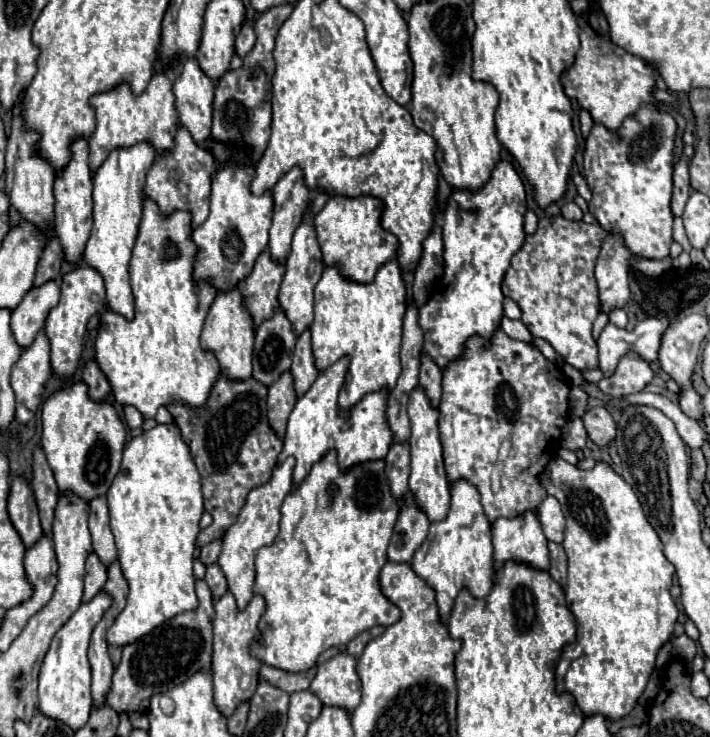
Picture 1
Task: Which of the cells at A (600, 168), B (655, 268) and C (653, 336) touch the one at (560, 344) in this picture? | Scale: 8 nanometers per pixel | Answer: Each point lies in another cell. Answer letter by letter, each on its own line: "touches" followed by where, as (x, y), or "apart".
A: touches (601, 226)
B: touches (594, 273)
C: touches (597, 359)

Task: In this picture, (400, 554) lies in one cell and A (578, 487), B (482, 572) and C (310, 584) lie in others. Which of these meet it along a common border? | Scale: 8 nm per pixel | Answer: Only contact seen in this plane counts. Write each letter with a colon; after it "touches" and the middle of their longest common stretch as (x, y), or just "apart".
A: apart
B: touches (421, 543)
C: touches (391, 536)

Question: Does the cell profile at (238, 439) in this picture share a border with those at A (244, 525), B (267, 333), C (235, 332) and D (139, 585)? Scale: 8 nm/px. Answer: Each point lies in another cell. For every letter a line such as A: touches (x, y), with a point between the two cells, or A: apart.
A: touches (246, 498)
B: touches (259, 382)
C: touches (234, 381)
D: touches (194, 463)

